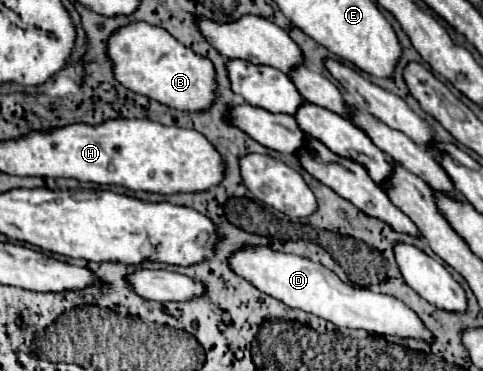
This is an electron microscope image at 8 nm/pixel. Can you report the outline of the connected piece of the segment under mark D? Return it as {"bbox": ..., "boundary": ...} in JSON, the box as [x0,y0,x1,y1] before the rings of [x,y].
{"bbox":[228,245,432,341],"boundary":[[[246,245],[246,247],[236,249],[228,257],[228,265],[236,275],[240,275],[242,279],[258,287],[262,293],[268,293],[280,299],[288,307],[296,307],[312,315],[318,315],[322,319],[328,319],[336,323],[338,327],[364,329],[376,335],[398,335],[402,339],[414,337],[414,339],[432,341],[430,331],[422,327],[422,321],[418,319],[418,315],[410,311],[402,301],[390,295],[374,293],[370,289],[352,287],[348,283],[342,283],[330,269],[306,257],[274,251],[266,245]]]}

